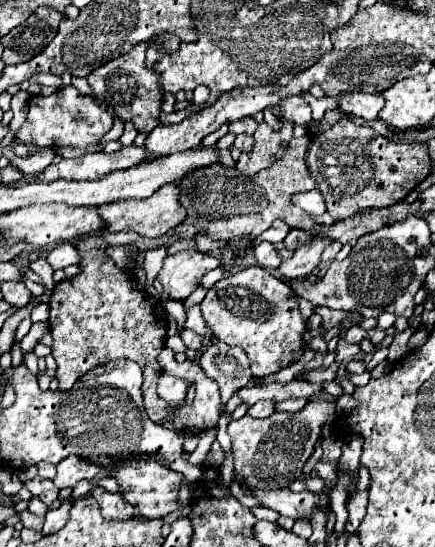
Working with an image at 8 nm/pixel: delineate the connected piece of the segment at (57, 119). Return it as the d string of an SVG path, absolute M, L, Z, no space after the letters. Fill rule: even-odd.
M73 85L59 89L57 93L43 97L33 95L29 99L29 111L23 127L17 131L17 139L23 145L41 145L41 147L89 147L97 145L101 137L113 127L113 115L97 105L93 97L81 95ZM61 143L61 145L57 145Z

